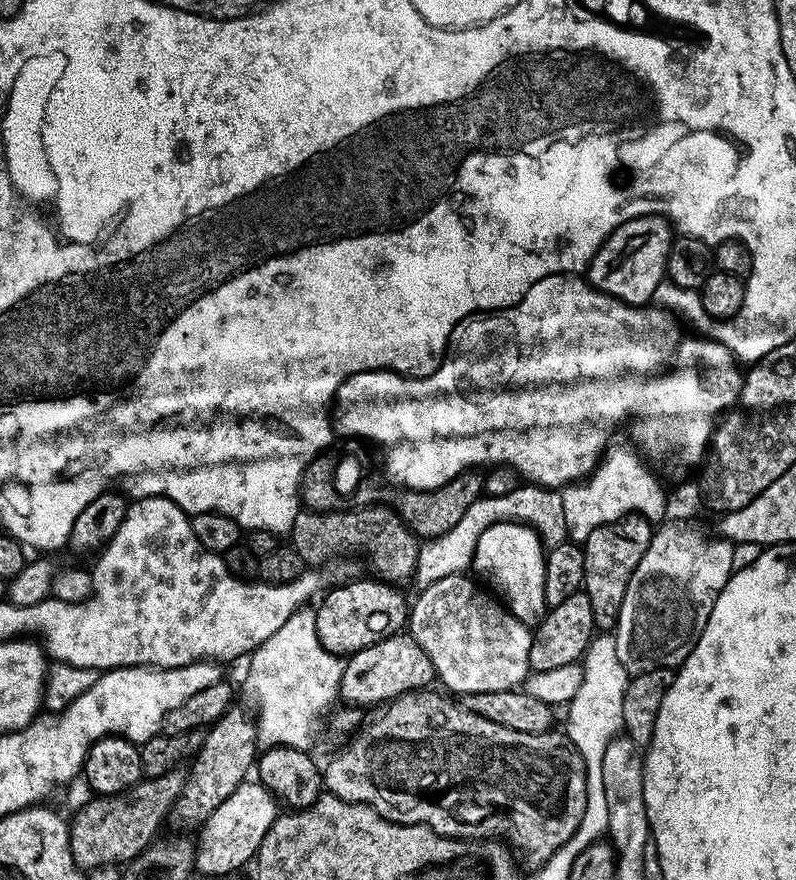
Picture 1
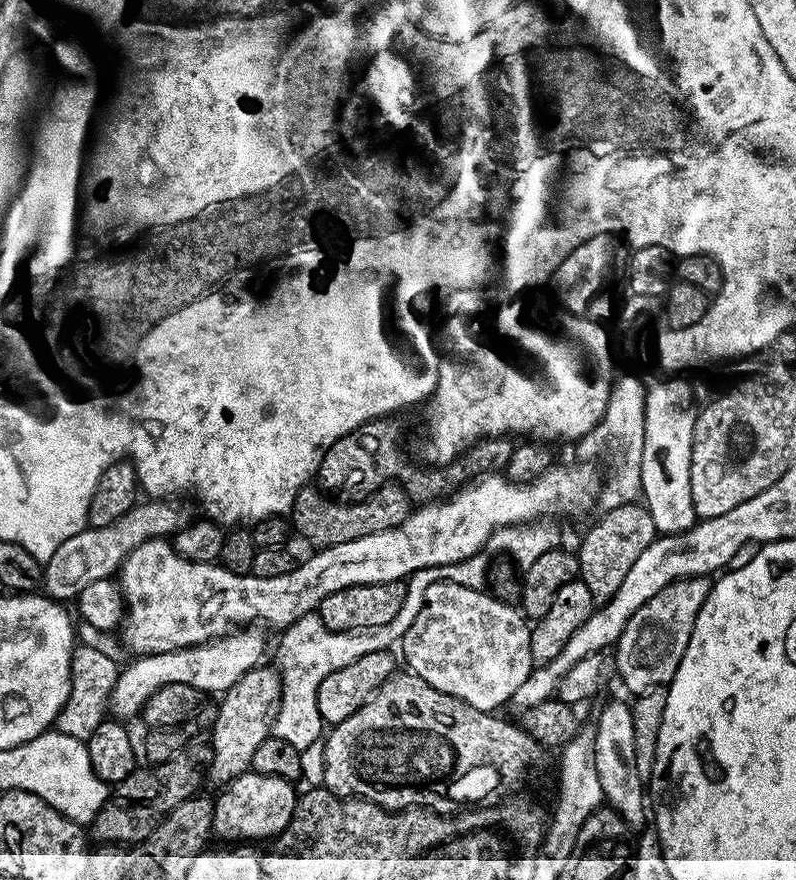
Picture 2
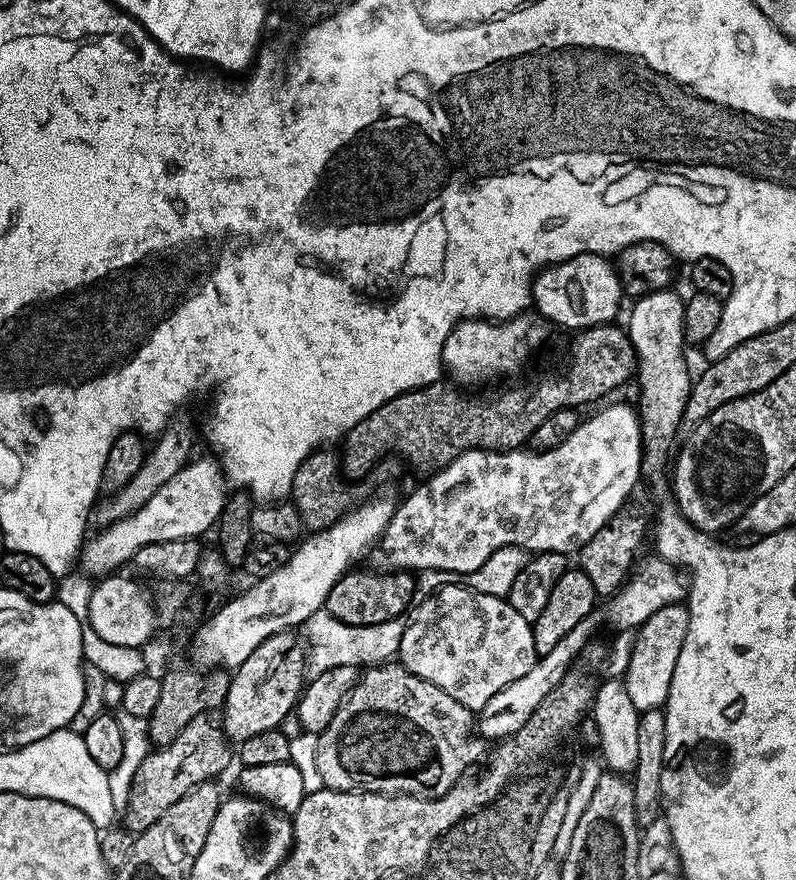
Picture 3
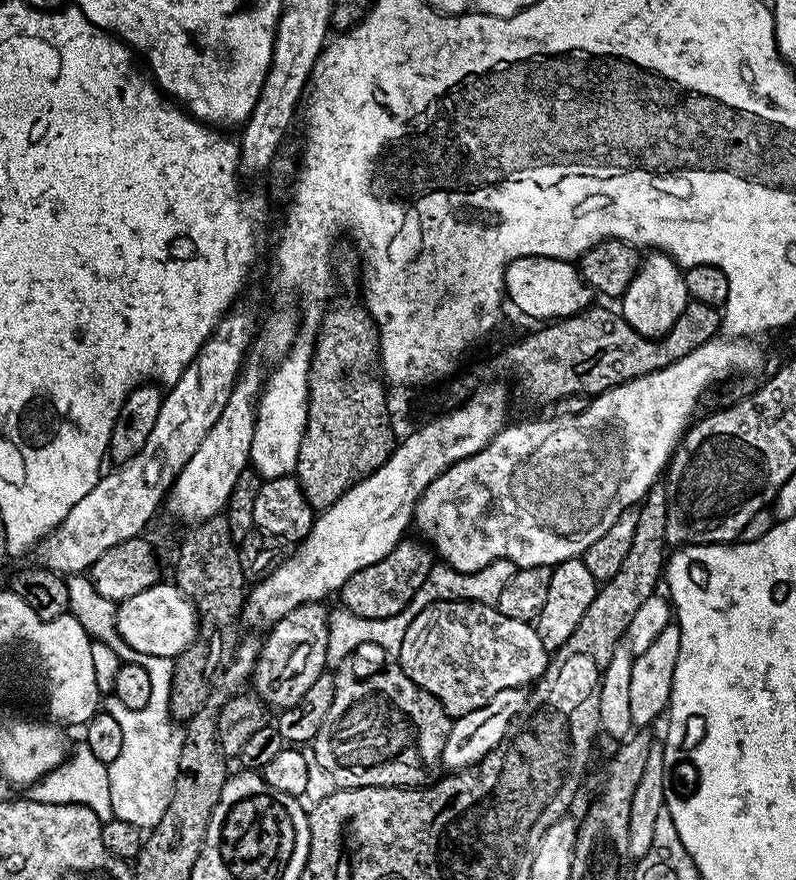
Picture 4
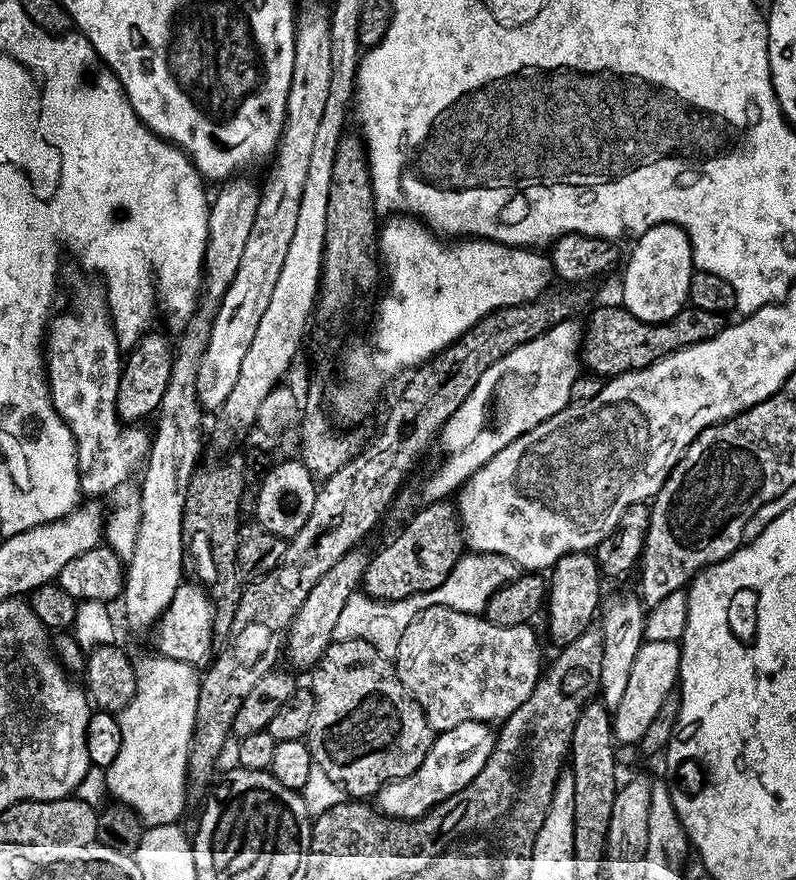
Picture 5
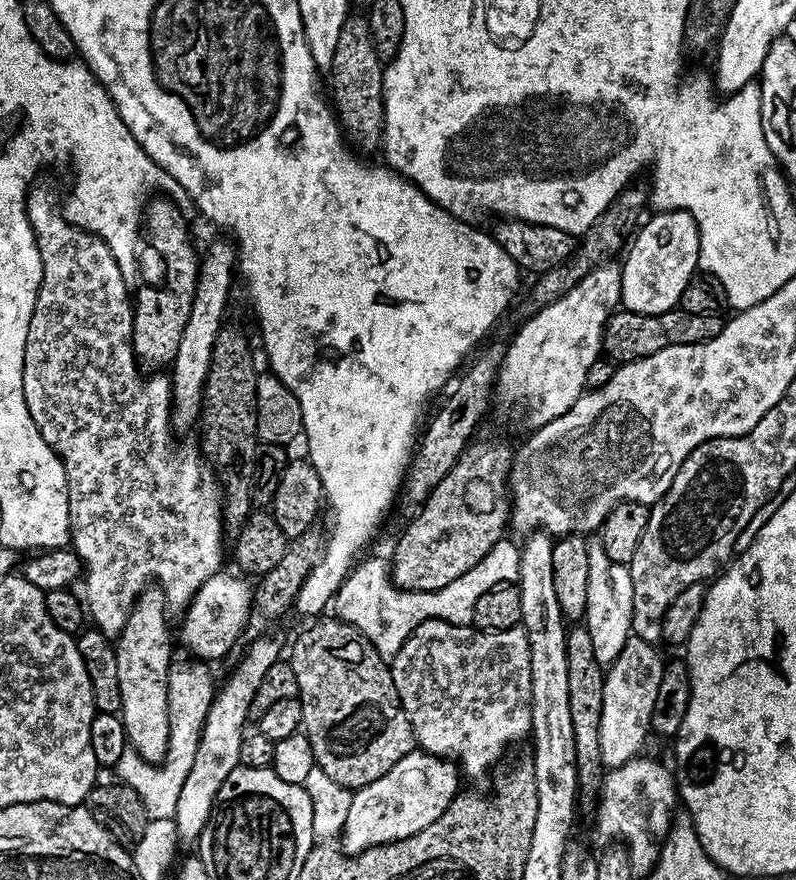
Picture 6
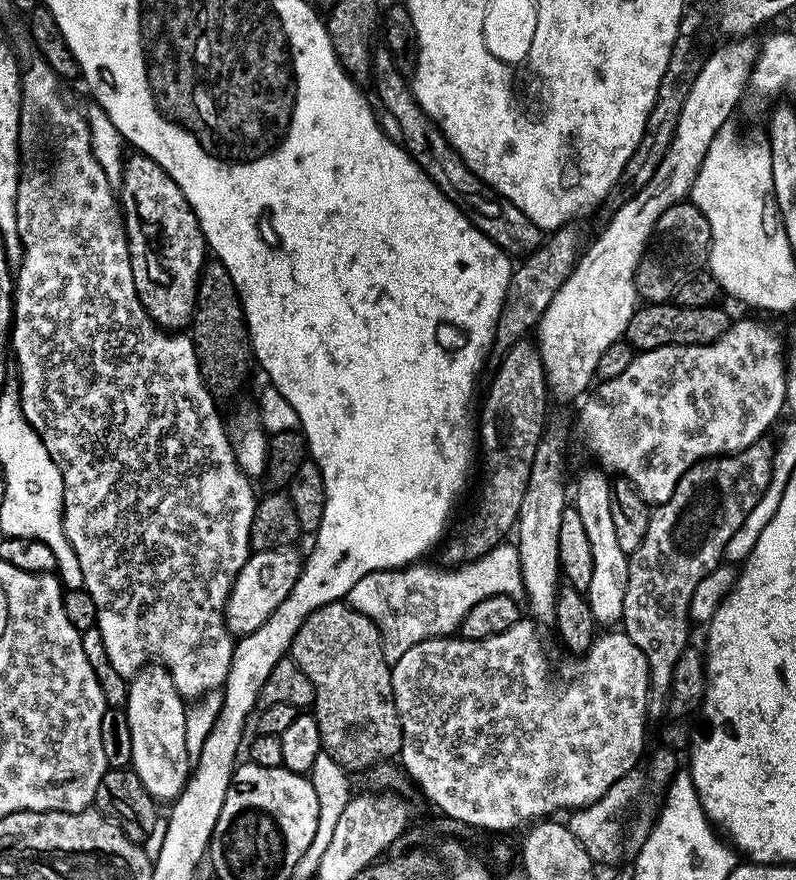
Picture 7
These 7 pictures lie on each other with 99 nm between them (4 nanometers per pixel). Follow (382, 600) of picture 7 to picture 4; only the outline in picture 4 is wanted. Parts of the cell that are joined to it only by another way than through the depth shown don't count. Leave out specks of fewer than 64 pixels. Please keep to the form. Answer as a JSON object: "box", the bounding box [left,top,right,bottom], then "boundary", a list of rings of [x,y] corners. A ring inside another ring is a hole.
{"box":[328,560,516,661],"boundary":[[[495,560],[490,562],[490,566],[482,566],[482,570],[477,572],[456,572],[449,564],[436,562],[433,563],[426,582],[422,582],[418,594],[414,594],[414,598],[410,598],[406,610],[402,610],[390,618],[358,618],[343,606],[336,606],[336,609],[333,607],[328,613],[329,661],[345,660],[347,656],[363,649],[360,648],[363,644],[373,644],[374,647],[381,648],[381,650],[376,650],[383,653],[385,657],[399,657],[402,650],[402,638],[406,638],[406,630],[410,626],[410,622],[414,622],[414,618],[418,618],[418,614],[422,614],[422,610],[426,610],[426,606],[439,600],[473,600],[495,605],[498,594],[502,594],[506,582],[510,582],[510,578],[514,578],[516,569],[516,565],[511,564],[509,560]]]}

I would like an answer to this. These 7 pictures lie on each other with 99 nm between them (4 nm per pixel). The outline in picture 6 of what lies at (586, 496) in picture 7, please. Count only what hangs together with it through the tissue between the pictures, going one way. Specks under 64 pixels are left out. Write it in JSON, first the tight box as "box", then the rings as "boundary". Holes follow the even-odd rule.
{"box":[584,538,633,668],"boundary":[[[598,538],[588,540],[589,585],[586,594],[584,625],[590,632],[594,656],[603,668],[611,667],[632,636],[633,622],[633,578],[629,567],[614,562]]]}

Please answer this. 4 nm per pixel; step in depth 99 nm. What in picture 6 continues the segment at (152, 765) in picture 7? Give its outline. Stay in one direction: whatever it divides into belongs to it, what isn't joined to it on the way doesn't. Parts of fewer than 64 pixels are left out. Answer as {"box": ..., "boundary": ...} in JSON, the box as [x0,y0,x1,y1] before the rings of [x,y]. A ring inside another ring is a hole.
{"box":[115,586,174,764],"boundary":[[[149,586],[132,606],[132,613],[124,629],[115,641],[118,658],[118,686],[122,686],[122,702],[120,712],[124,721],[124,729],[128,731],[128,742],[144,759],[159,764],[168,750],[170,738],[170,718],[168,717],[167,684],[169,672],[174,667],[172,661],[172,636],[168,633],[168,612],[164,593],[159,587]]]}

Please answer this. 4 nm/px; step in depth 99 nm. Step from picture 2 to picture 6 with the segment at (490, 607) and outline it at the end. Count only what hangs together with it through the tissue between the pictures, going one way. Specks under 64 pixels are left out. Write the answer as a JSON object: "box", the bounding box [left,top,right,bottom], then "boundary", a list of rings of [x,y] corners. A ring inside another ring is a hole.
{"box":[390,620,531,777],"boundary":[[[427,620],[406,638],[390,667],[398,698],[410,718],[415,743],[430,755],[458,762],[465,777],[486,775],[515,740],[531,733],[530,642],[523,627],[485,632],[467,624]]]}

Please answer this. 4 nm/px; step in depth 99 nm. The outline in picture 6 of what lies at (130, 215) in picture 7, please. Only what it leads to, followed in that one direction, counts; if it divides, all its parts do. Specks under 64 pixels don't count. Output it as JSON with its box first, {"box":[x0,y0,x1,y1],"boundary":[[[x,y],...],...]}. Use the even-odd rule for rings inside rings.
{"box":[132,198,200,370],"boundary":[[[172,198],[156,199],[147,201],[142,228],[153,250],[164,259],[164,277],[153,288],[140,288],[137,292],[135,289],[132,309],[132,349],[136,363],[144,370],[164,370],[174,362],[178,346],[182,343],[182,333],[186,331],[186,321],[190,319],[190,306],[194,306],[196,280],[200,277],[198,248],[196,252],[177,201]]]}

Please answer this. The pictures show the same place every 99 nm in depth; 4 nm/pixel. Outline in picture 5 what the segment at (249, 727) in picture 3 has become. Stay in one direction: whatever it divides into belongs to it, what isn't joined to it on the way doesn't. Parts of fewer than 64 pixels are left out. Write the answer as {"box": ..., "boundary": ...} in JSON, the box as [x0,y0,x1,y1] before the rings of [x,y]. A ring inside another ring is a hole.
{"box":[286,546,371,670],"boundary":[[[362,546],[352,548],[342,556],[318,580],[317,585],[310,590],[305,602],[299,607],[298,614],[295,615],[291,629],[288,631],[288,642],[286,645],[287,657],[292,657],[293,664],[298,668],[310,670],[315,667],[322,654],[333,643],[335,623],[338,622],[342,609],[346,606],[346,601],[350,594],[357,591],[364,580],[366,566],[371,560],[371,553],[366,552]]]}

